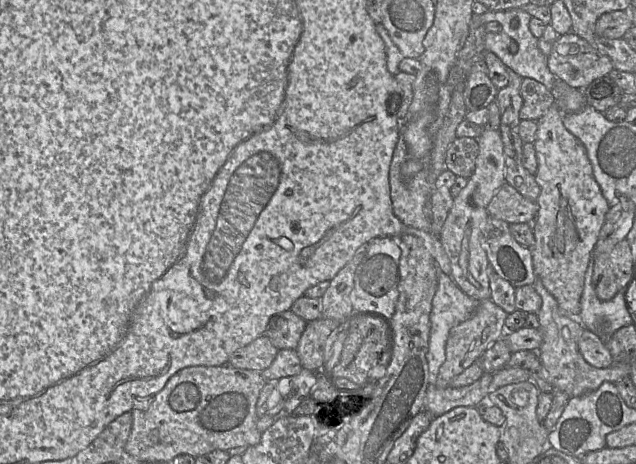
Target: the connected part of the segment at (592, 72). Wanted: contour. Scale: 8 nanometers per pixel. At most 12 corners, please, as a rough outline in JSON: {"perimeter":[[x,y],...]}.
{"perimeter":[[573,31],[552,43],[547,66],[577,89],[614,69]]}

